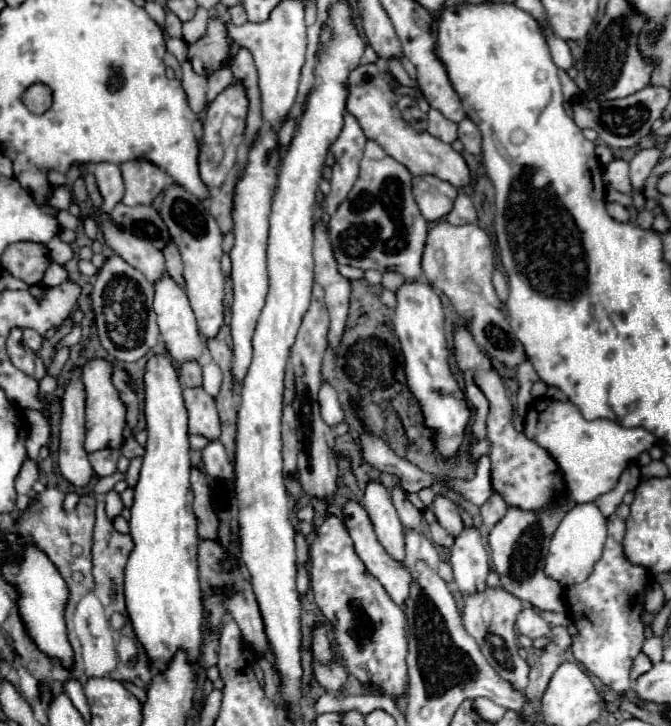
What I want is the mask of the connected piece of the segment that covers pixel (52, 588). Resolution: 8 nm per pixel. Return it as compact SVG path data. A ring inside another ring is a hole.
M12 545L14 553L20 553L22 559L16 565L2 565L2 575L6 581L14 583L20 593L20 615L30 633L36 641L38 649L48 653L48 657L62 659L64 667L72 667L72 647L66 637L66 623L64 623L64 607L68 599L66 581L60 577L54 563L36 547L20 547Z

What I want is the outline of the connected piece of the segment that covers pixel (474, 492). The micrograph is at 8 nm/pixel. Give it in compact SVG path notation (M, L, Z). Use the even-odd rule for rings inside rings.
M484 455L478 463L478 473L472 481L452 481L450 487L458 493L462 493L464 499L468 499L470 503L474 503L476 507L484 505L484 501L488 501L488 497L492 495L492 483L490 483L490 459L488 455Z

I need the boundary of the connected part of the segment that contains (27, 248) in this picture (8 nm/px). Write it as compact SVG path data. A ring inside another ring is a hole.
M12 243L2 255L2 267L28 285L42 281L50 255L42 243Z

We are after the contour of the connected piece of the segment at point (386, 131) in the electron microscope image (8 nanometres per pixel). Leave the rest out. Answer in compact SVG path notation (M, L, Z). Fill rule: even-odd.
M360 63L356 69L348 75L348 99L346 99L346 111L352 113L364 135L372 141L376 141L390 157L400 161L412 175L436 175L442 181L452 183L454 187L464 187L470 183L470 171L466 167L466 161L460 153L454 153L454 149L430 135L428 131L418 133L414 131L402 117L396 105L396 93L390 89L384 75L378 71L376 63Z

